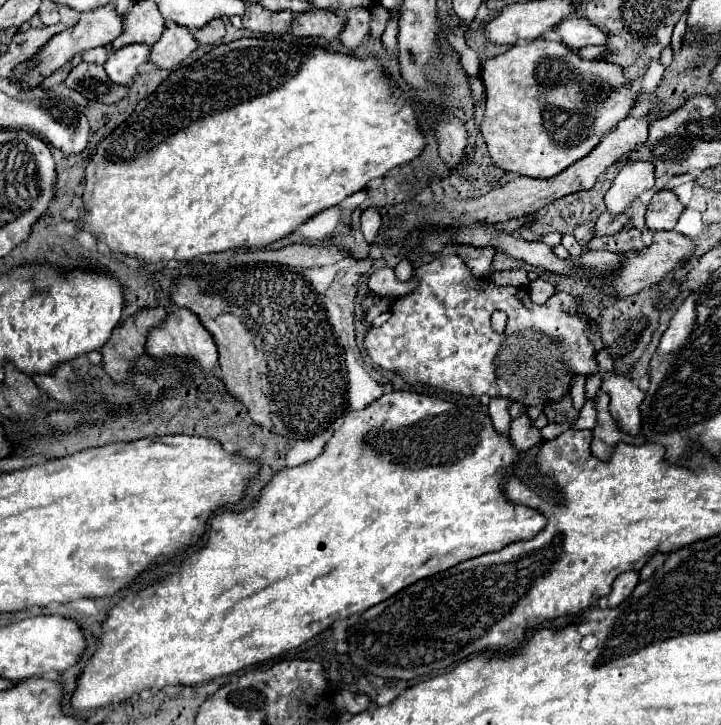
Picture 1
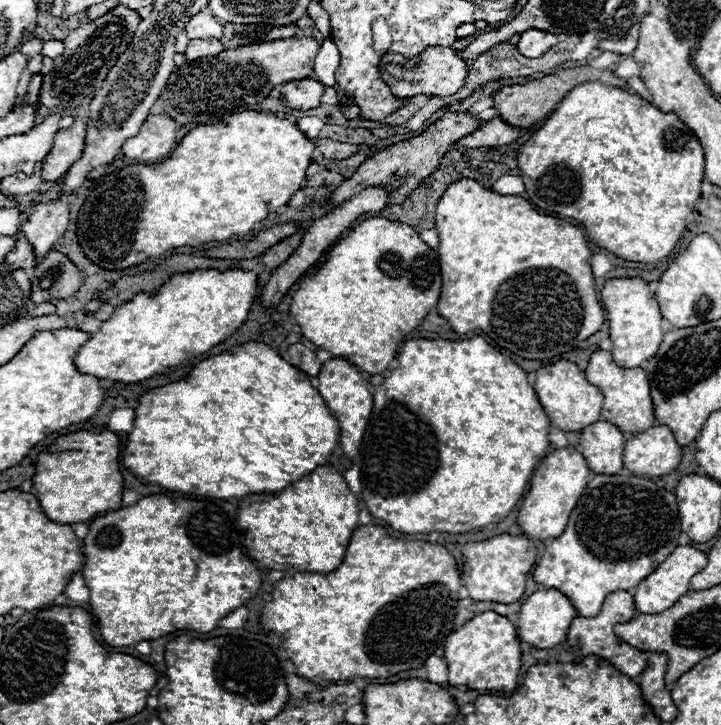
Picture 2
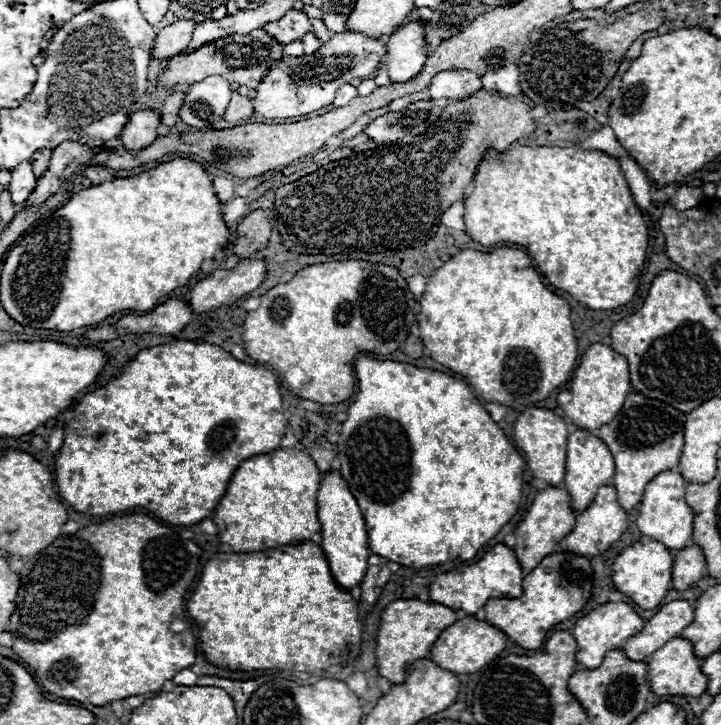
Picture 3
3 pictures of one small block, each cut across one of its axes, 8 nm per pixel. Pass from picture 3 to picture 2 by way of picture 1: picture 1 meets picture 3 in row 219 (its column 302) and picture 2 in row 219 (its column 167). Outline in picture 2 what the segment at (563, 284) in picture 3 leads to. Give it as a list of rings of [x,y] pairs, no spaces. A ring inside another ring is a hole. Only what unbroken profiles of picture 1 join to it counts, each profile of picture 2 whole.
[[[602,82],[570,90],[534,136],[520,148],[518,168],[530,202],[578,220],[588,238],[616,256],[634,262],[666,258],[686,230],[686,218],[700,198],[704,178],[704,150],[698,138],[672,112],[662,112],[638,94]]]

